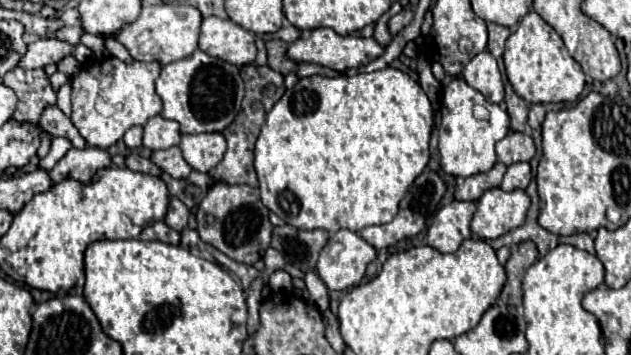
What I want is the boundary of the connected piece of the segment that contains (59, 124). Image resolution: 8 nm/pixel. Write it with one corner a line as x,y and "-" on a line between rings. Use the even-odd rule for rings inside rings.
50,105
50,107
46,107
42,111
42,115
40,115
40,127
46,133
50,133
52,137
70,139
76,149
84,149
86,147
86,141
82,139
82,135
78,133
78,129
72,125
70,117
66,117
56,105

